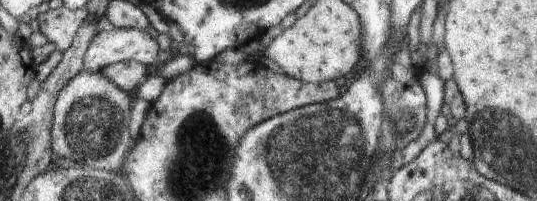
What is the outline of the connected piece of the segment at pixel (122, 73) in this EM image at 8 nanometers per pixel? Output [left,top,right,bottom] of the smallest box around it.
[101,60,150,94]

